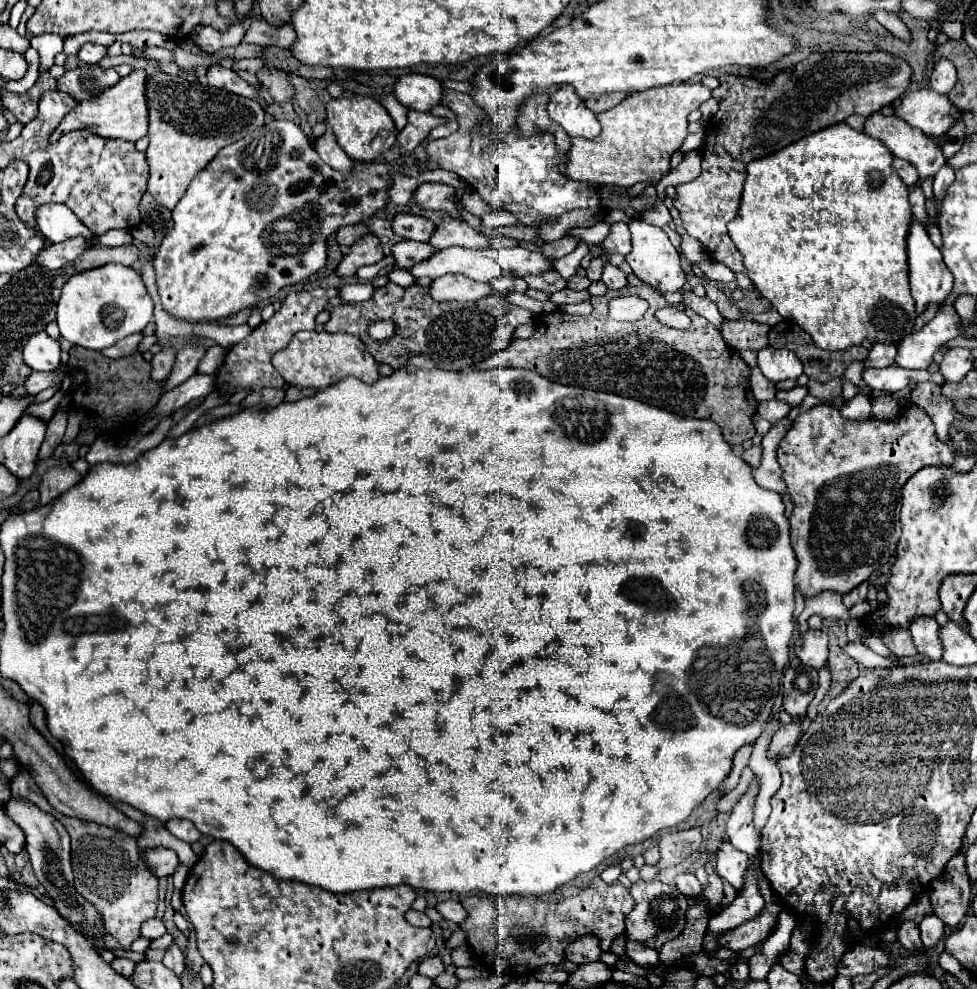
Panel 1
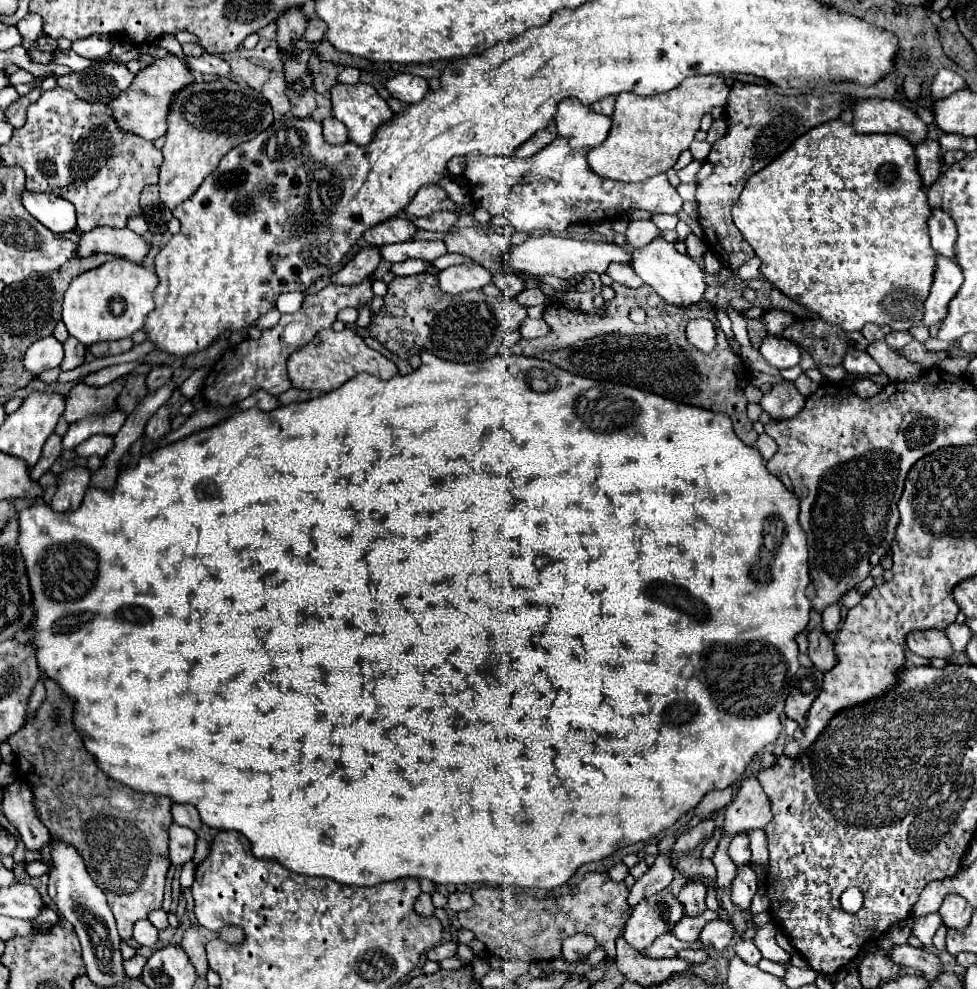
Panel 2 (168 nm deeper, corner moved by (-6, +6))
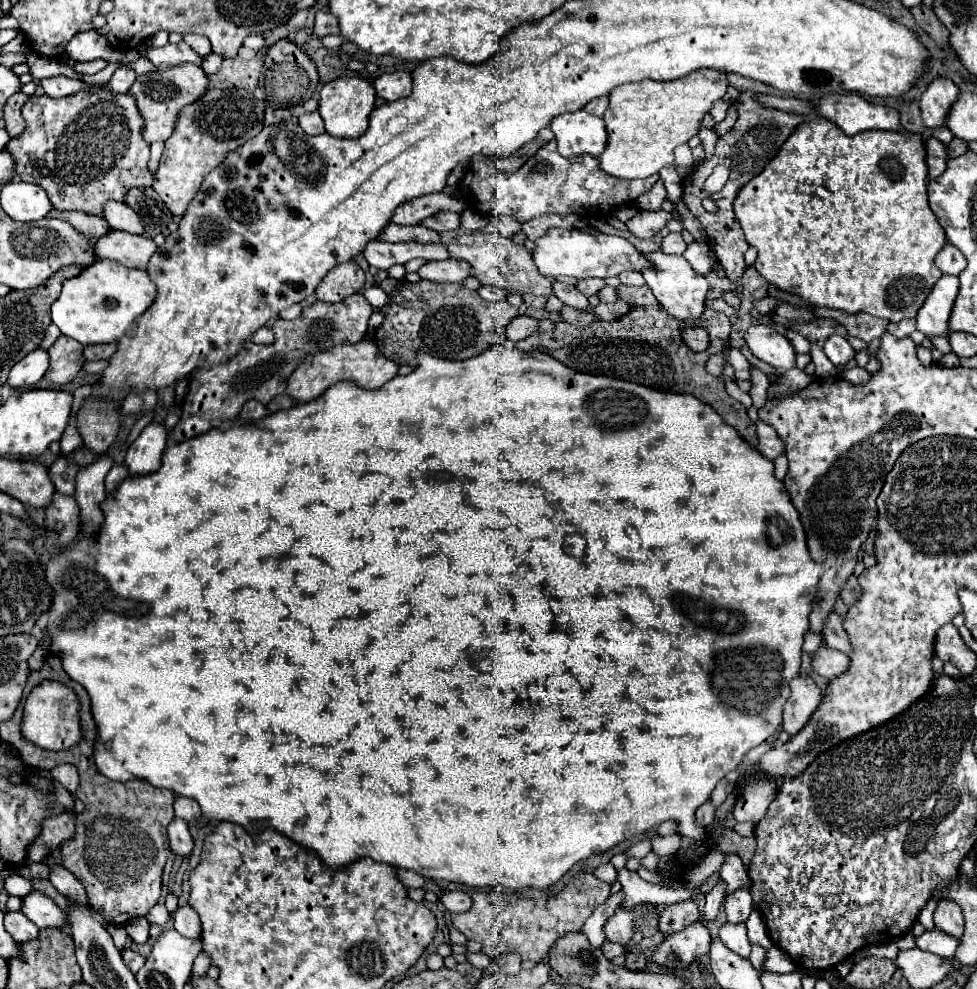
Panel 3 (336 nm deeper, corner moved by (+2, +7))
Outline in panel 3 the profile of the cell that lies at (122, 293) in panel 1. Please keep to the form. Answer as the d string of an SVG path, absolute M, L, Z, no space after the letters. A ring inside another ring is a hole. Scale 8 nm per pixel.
M96 260L94 264L84 268L80 276L74 276L64 282L62 294L52 304L52 322L60 328L60 332L64 336L70 336L84 346L116 342L124 336L124 332L134 322L134 318L138 318L154 302L154 296L156 296L156 286L150 280L146 270L126 268L124 264L120 264L116 260Z

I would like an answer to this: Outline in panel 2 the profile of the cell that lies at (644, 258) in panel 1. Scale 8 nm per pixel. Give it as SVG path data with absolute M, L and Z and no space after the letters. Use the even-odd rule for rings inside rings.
M662 237L654 239L650 245L634 249L632 253L632 267L636 271L636 275L650 285L666 303L676 305L676 307L690 307L696 305L704 299L708 281L706 281L706 273L704 269L688 255L680 255L672 243L664 241Z

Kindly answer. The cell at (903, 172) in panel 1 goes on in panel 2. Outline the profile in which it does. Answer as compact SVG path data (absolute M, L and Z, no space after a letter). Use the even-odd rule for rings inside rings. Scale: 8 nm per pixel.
M926 139L924 143L916 145L916 157L918 157L918 173L924 179L924 185L930 187L942 169L942 159L940 159L940 143Z

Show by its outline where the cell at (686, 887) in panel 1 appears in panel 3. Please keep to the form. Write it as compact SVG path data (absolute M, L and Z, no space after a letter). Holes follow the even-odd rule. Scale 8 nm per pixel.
M694 900L670 904L660 914L660 932L674 934L674 932L680 932L686 926L694 924L696 920L700 920L700 912L698 912L698 904Z

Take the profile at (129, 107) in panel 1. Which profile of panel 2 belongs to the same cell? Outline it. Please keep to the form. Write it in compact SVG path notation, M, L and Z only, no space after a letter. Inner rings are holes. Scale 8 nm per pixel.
M170 55L170 57L158 59L156 63L142 69L134 77L132 85L110 103L114 111L114 119L126 131L132 131L138 137L144 137L148 141L156 141L158 137L166 135L168 103L172 103L172 95L176 95L176 91L180 91L180 87L186 87L188 83L194 83L194 75L178 57Z

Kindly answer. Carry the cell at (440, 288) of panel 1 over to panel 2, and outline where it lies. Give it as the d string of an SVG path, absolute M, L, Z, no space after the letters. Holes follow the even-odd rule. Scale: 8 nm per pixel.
M462 263L462 265L452 265L438 275L438 285L444 293L458 295L470 289L482 289L484 285L492 283L492 275L488 269L484 269L478 263Z

